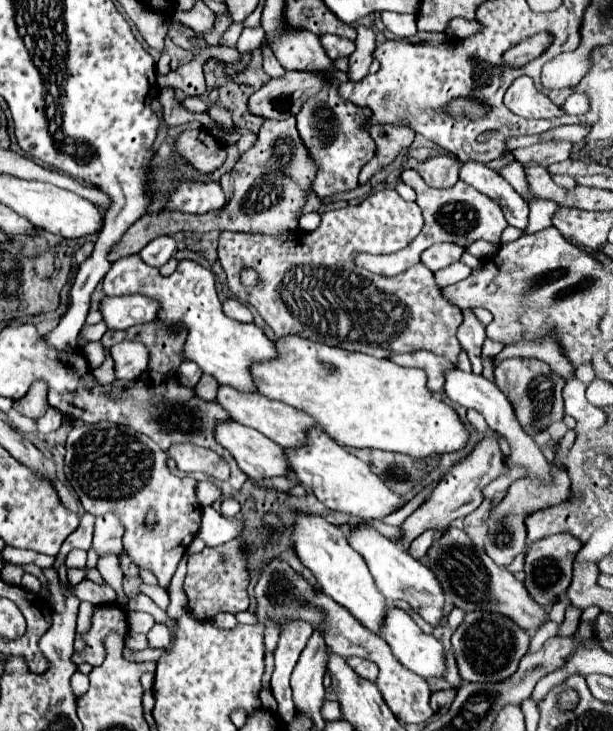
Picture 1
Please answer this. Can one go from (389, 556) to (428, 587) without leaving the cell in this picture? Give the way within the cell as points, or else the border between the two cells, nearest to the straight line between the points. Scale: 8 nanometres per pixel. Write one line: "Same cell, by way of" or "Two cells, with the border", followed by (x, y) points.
Same cell, by way of (412, 579), (428, 586)

